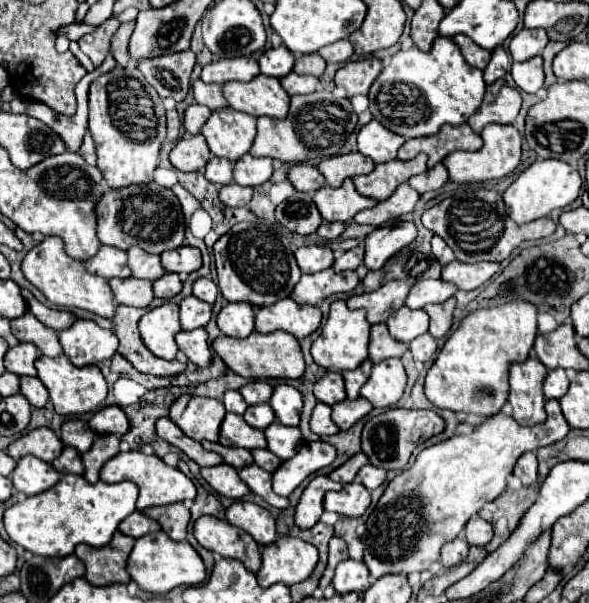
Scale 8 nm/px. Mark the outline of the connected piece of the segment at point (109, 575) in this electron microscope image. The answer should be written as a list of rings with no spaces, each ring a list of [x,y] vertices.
[[[116,531],[112,541],[104,547],[78,545],[76,555],[86,565],[86,575],[84,575],[86,581],[98,587],[112,583],[130,583],[132,577],[126,571],[126,561],[134,543],[136,543],[134,537]]]

